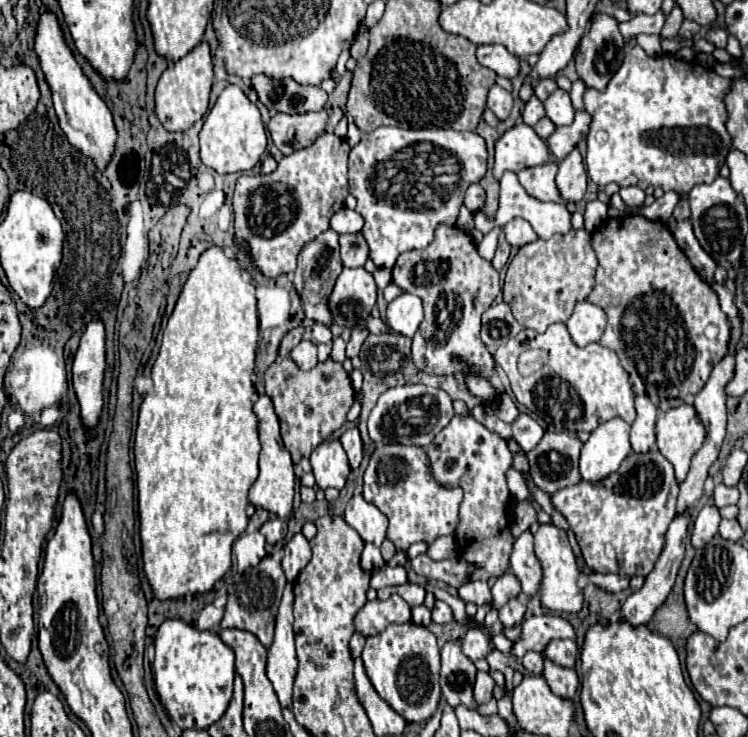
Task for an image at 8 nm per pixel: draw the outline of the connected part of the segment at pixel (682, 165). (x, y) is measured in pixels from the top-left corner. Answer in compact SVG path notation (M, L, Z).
M638 45L630 47L606 89L586 89L584 93L584 107L592 117L586 135L586 169L590 179L598 187L618 183L620 187L638 185L646 189L652 185L664 191L690 191L698 183L714 181L732 147L726 131L728 115L722 101L728 89L730 79L716 75L696 61L682 61L674 55L652 57Z

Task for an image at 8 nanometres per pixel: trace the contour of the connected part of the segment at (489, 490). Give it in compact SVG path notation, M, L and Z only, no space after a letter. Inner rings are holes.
M470 413L454 415L448 427L444 427L426 447L426 453L438 483L448 489L460 487L464 491L454 537L456 543L466 541L466 555L460 555L460 559L472 563L474 567L466 583L506 575L510 569L510 553L516 543L510 529L510 491L506 485L506 471L512 467L514 457L508 451L506 441L498 433L478 423Z

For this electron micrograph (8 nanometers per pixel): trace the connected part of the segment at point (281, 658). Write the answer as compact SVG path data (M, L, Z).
M288 583L284 589L280 609L278 609L276 637L274 637L272 647L268 649L268 665L266 665L268 679L282 707L292 705L292 687L294 687L294 677L298 669L298 659L294 651L294 631L292 631L292 623L294 623L292 603L294 603L292 583Z

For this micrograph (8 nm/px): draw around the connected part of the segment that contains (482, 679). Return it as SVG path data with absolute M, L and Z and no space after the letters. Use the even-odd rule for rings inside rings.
M478 671L476 673L476 683L474 683L474 699L476 703L486 703L492 699L492 689L494 689L494 679L484 673L484 671Z

